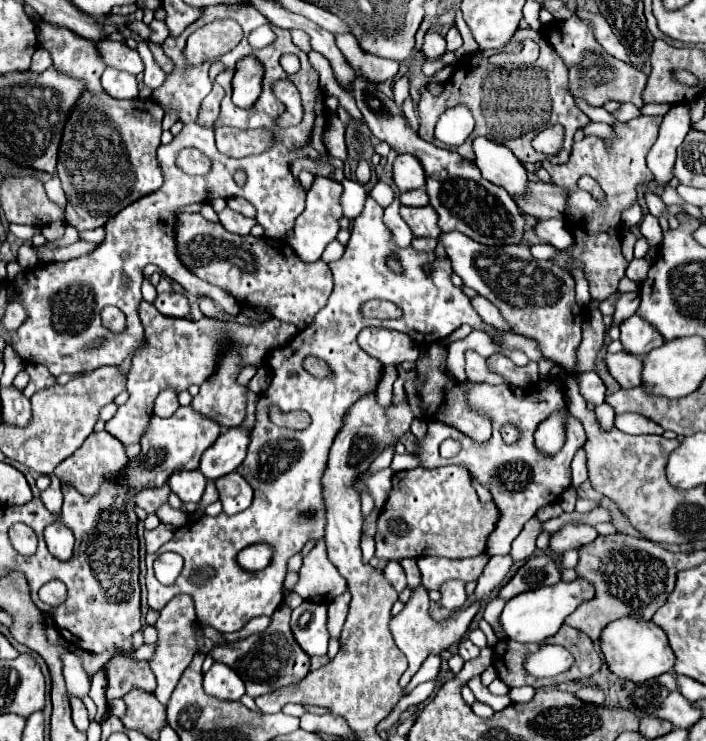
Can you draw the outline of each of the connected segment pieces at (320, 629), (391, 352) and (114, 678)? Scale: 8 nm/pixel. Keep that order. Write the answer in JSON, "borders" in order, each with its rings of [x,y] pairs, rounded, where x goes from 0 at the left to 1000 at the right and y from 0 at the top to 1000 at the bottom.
{"borders":[[[[439,810],[428,812],[414,826],[411,848],[414,848],[416,864],[439,888],[462,883],[465,864],[467,864],[467,856],[462,848],[462,815],[450,815]]],[[[516,443],[507,451],[507,464],[524,480],[535,483],[544,494],[589,489],[595,480],[589,462],[578,451],[547,443]]],[[[164,883],[161,888],[153,891],[150,907],[153,907],[153,931],[150,931],[153,945],[173,942],[190,926],[207,934],[221,931],[221,915],[210,893],[187,893]]]]}

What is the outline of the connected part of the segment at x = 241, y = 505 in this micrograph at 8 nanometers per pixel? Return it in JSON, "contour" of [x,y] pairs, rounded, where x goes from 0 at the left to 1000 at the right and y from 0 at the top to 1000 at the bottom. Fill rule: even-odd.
{"contour":[[[337,637],[309,645],[306,656],[320,694],[334,694],[340,688],[348,688],[357,680],[357,659]]]}

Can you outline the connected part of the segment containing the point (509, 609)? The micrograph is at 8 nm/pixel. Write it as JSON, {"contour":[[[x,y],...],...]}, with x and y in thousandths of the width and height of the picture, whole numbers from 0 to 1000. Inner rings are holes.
{"contour":[[[813,783],[813,785],[793,785],[785,791],[765,791],[759,796],[748,796],[737,804],[728,804],[717,812],[705,845],[711,861],[725,861],[739,869],[768,869],[773,861],[785,858],[793,845],[799,842],[799,834],[807,831],[827,810],[841,804],[841,794],[830,783]]]}

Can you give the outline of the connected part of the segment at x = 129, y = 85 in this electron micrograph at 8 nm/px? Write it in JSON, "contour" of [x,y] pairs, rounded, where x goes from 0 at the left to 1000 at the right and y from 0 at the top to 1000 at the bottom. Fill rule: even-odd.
{"contour":[[[150,92],[147,94],[147,100],[144,100],[144,116],[161,132],[170,132],[170,135],[195,132],[193,103],[170,97],[164,92]]]}

